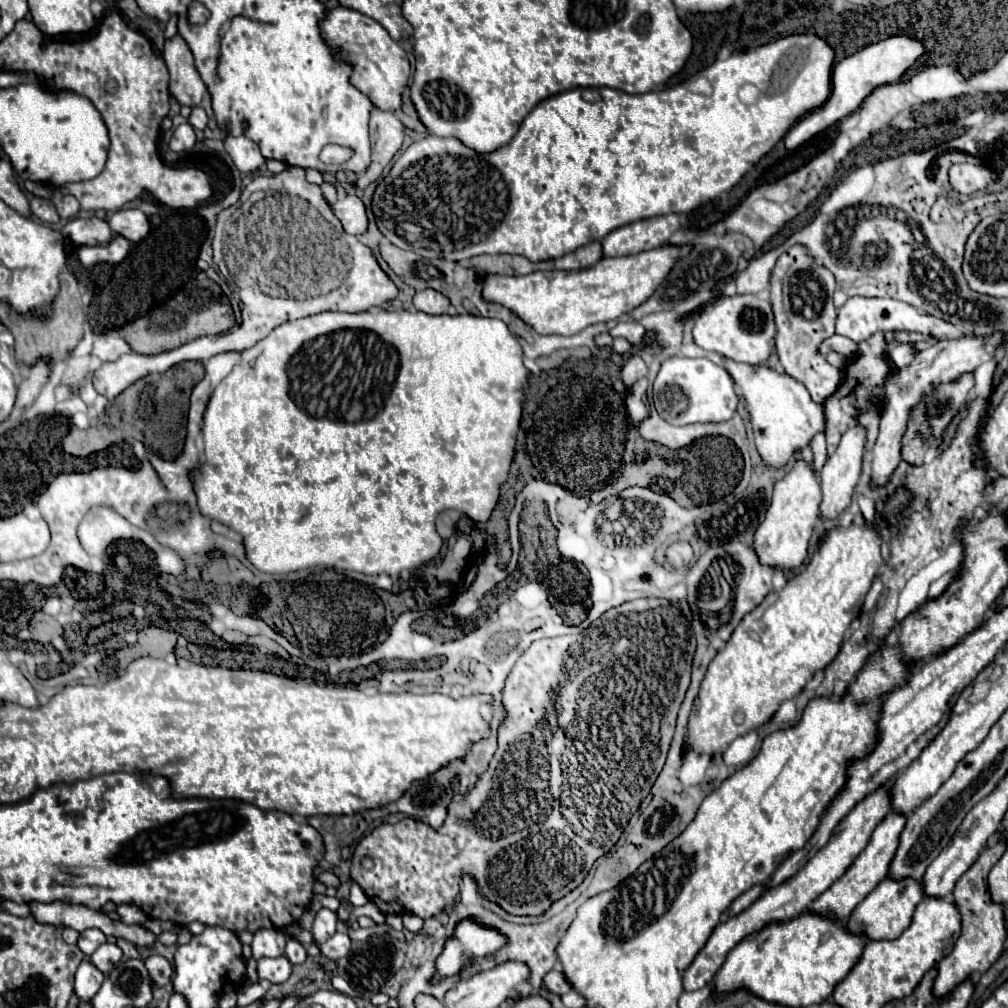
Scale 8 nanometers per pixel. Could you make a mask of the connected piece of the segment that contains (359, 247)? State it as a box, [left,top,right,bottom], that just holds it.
[307,230,397,317]

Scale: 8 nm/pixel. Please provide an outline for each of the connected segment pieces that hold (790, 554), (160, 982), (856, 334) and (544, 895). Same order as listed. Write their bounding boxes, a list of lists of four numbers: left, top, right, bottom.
[[751,461,821,571],[145,955,173,987],[837,297,963,343],[351,599,695,919]]

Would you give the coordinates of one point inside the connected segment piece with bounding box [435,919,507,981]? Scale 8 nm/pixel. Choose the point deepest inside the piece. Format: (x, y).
(470, 941)

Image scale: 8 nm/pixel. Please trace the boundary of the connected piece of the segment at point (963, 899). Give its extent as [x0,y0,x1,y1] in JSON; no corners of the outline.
[933,839,1007,997]

